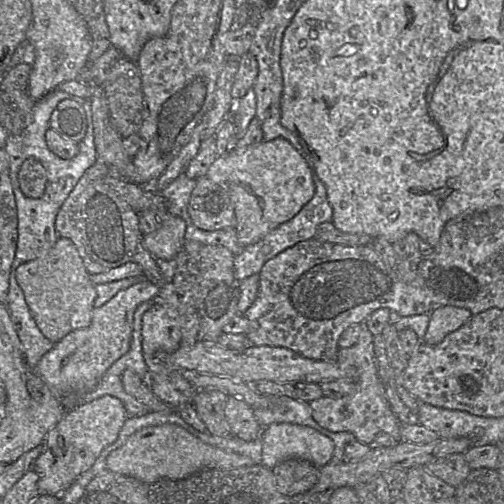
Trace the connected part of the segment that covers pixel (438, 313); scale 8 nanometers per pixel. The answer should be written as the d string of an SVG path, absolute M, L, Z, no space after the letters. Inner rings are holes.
M442 306L430 313L430 322L423 342L440 343L448 334L459 329L474 316L469 310L456 306Z

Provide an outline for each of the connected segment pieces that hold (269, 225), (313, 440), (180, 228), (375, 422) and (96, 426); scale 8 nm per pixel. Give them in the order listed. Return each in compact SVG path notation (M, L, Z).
M284 138L233 149L210 165L206 177L223 187L233 204L238 241L247 247L276 226L294 217L315 193L311 168L293 145Z
M273 423L262 432L260 463L268 468L287 459L303 459L317 467L328 464L334 443L318 430L293 423Z
M168 213L161 227L142 236L142 246L156 259L173 260L185 242L186 222Z
M363 324L357 342L350 347L339 348L334 359L342 366L352 366L357 369L356 387L352 392L340 398L322 396L311 401L312 416L322 428L331 432L350 432L355 439L369 446L372 446L380 433L390 434L396 444L402 441L400 422L391 408L379 375L373 355L373 340L374 336Z
M102 396L65 413L47 433L43 450L32 470L38 475L39 495L60 496L84 472L89 470L100 453L118 437L129 415L115 397Z

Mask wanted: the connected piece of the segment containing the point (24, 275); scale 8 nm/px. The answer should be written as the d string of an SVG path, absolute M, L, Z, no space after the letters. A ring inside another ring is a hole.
M68 238L58 239L45 256L19 266L15 278L37 327L52 343L59 342L74 330L90 325L97 296L96 286L76 246Z

